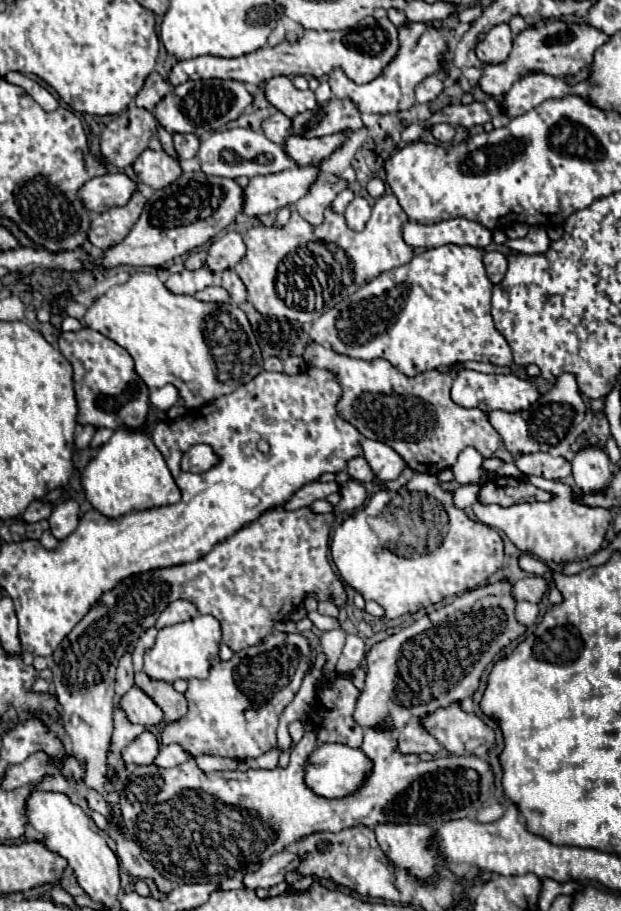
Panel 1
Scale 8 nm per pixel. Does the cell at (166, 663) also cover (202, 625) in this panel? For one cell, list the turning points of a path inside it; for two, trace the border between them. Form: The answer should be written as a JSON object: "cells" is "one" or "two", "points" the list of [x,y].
{"cells":"one","points":[[191,652]]}

